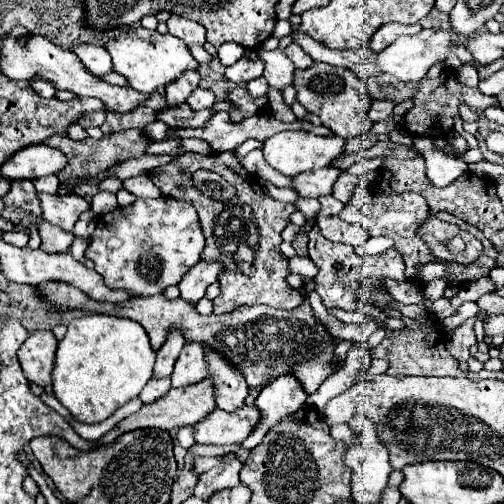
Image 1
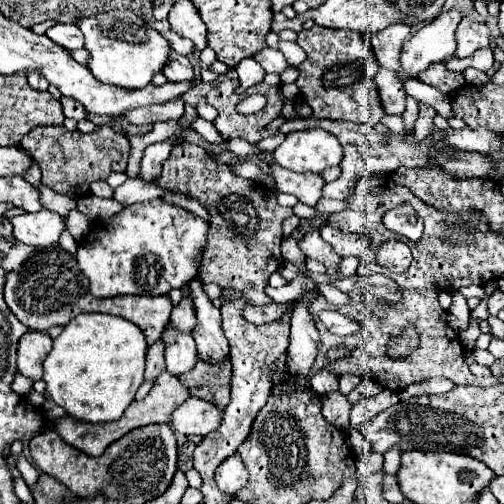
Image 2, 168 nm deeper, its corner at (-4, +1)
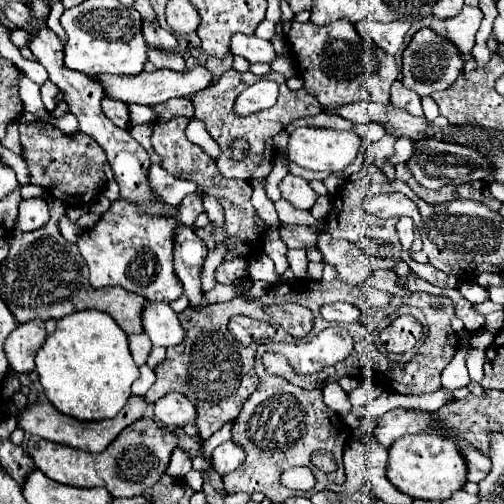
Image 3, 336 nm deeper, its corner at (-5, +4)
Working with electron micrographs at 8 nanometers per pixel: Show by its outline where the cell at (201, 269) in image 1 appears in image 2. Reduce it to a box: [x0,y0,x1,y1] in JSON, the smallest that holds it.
[169,283,197,333]

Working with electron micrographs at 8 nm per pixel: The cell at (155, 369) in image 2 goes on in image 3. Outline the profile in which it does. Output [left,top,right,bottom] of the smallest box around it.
[128,334,152,366]

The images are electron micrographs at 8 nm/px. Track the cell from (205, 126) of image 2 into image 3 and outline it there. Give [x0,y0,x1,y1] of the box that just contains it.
[128,104,156,130]

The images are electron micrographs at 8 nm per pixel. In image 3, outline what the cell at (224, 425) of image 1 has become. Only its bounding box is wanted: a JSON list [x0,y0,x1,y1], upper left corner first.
[154,392,196,426]

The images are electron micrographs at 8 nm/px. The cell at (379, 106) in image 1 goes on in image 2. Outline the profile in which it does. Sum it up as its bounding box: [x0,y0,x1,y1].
[375,67,405,115]

